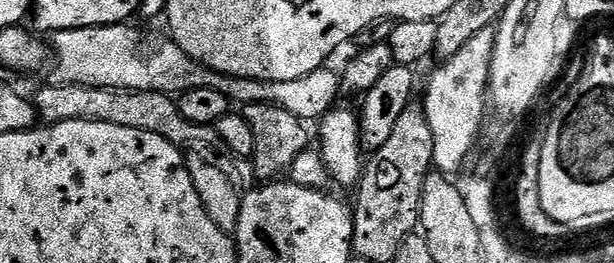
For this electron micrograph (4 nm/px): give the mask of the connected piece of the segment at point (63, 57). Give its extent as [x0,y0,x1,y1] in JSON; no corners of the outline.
[51,22,339,121]

